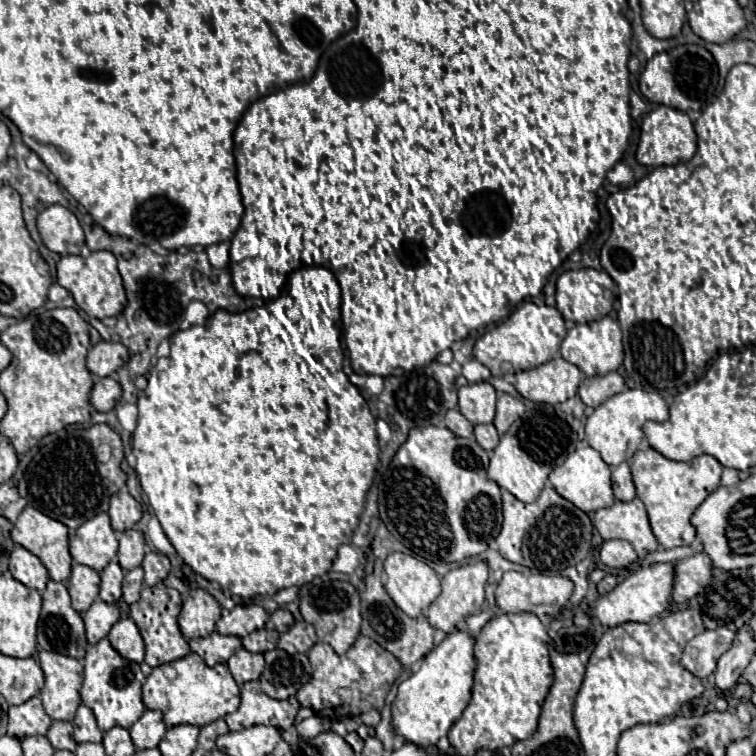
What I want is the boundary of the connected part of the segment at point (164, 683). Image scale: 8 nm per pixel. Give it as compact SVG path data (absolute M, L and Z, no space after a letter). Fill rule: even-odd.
M191 652L175 662L153 668L143 684L143 702L149 710L161 710L167 728L177 724L205 726L239 708L239 686L225 664L207 666L201 656Z

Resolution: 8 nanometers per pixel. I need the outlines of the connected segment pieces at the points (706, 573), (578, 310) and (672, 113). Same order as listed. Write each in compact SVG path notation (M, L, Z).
M695 554L675 564L675 586L673 600L689 602L711 582L711 558L707 554Z
M583 268L583 270L563 272L557 280L557 308L565 320L571 320L577 324L587 324L587 322L599 320L613 308L614 294L610 287L614 286L614 281L604 271Z
M657 106L653 112L649 112L643 118L641 124L641 140L637 146L637 160L643 166L669 166L669 164L679 164L687 162L693 158L697 150L697 134L693 128L691 118L675 108L669 106Z

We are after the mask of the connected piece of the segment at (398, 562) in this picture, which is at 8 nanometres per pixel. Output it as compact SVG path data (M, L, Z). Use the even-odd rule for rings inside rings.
M401 552L389 554L385 560L385 572L389 576L385 584L389 596L409 618L423 614L441 594L437 572L413 556Z

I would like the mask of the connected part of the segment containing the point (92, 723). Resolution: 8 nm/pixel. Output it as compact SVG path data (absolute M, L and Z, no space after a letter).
M85 704L79 706L73 726L75 726L75 734L73 734L75 742L101 742L101 738L103 738L93 710L87 708Z

